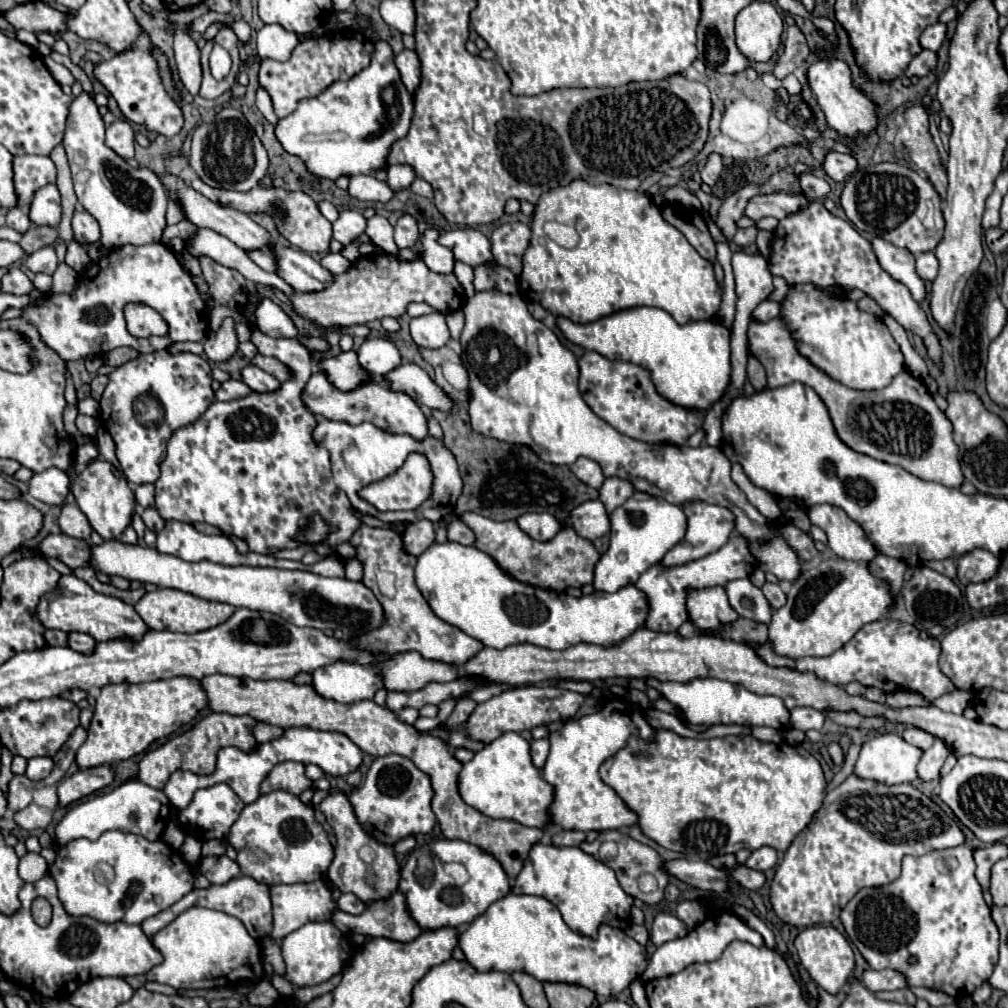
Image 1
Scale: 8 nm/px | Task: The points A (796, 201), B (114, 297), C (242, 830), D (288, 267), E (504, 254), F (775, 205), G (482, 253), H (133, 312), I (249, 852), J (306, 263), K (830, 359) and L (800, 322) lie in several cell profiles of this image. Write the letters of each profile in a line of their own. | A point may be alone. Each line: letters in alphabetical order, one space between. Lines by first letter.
A F
B
C I
D J
E
G
H
K L

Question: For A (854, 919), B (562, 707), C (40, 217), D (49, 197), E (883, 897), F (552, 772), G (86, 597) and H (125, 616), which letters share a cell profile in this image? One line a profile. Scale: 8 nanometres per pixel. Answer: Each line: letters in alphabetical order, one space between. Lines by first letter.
A E
B
C D
F
G H

